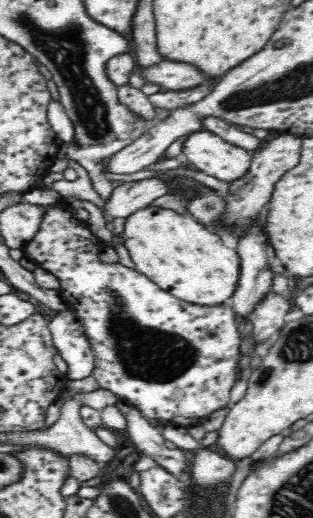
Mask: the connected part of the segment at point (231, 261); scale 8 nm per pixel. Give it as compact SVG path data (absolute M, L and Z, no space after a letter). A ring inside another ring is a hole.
M149 205L135 210L125 218L122 243L126 246L134 268L142 272L149 280L157 283L163 290L187 302L203 305L223 303L232 296L235 283L239 278L239 256L228 248L216 232L197 223L189 215L183 215L169 207Z

